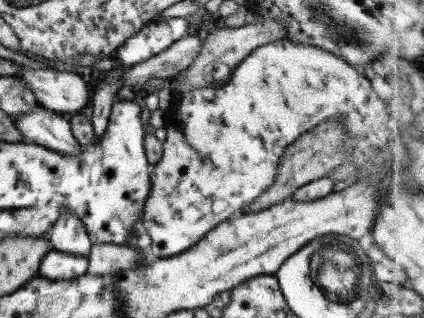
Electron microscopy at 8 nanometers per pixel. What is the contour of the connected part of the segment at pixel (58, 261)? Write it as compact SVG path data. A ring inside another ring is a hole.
M52 250L42 259L38 276L50 280L67 280L85 274L88 266L89 261L86 256Z

